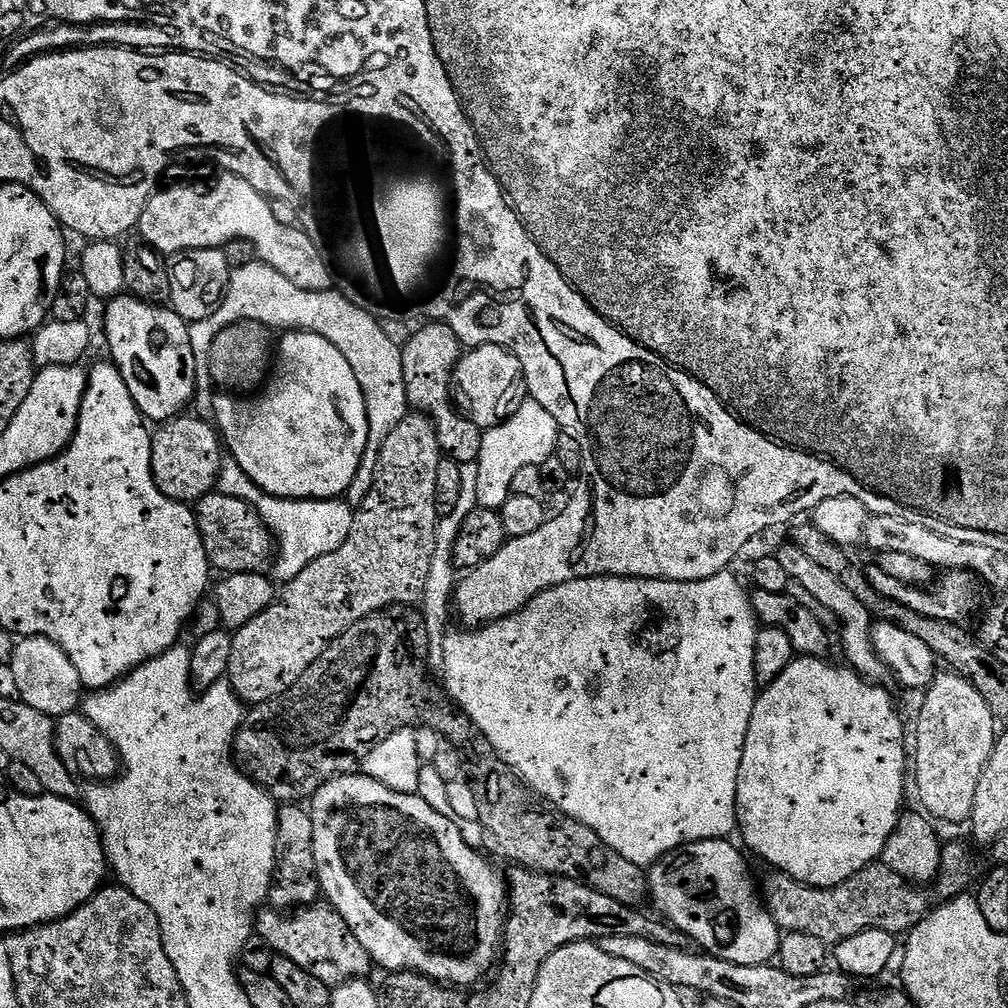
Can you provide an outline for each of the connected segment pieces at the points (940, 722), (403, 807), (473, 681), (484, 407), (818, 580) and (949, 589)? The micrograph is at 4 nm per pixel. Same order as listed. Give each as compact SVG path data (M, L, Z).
M950 670L939 671L924 695L926 696L916 718L914 750L912 749L912 775L916 778L918 796L925 807L922 808L933 819L938 818L950 824L965 823L973 810L978 780L998 737L998 730L994 728L996 721L982 694Z
M349 774L335 776L330 782L326 782L310 797L310 811L314 822L314 862L316 873L320 879L320 891L323 899L336 909L338 914L354 930L354 938L366 946L373 965L380 964L389 973L393 972L417 972L430 979L446 983L450 986L468 988L477 984L487 974L488 970L497 965L502 956L502 937L504 934L504 921L506 919L506 884L475 848L466 844L459 833L459 826L455 819L443 817L434 810L433 806L423 801L417 794L402 794L382 786L374 778L363 774Z
M725 570L725 571L723 571L723 572L719 572L719 573L718 573L718 574L714 574L714 575L713 575L713 576L711 576L711 577L710 577L710 578L706 578L706 579L705 579L705 580L695 580L695 581L694 581L694 582L678 582L678 581L677 581L677 580L643 580L643 579L642 579L642 578L638 578L638 577L637 577L637 576L595 576L595 577L594 577L594 578L578 578L578 579L577 579L577 580L575 580L575 581L574 581L574 582L562 582L562 583L561 583L561 584L559 584L559 585L558 585L558 586L554 586L554 587L553 587L553 588L548 588L548 589L546 589L546 590L545 590L545 591L544 591L544 592L543 592L543 593L542 593L542 594L538 594L538 595L537 595L537 596L535 596L535 598L533 598L533 600L531 600L531 602L529 602L529 604L527 604L527 606L526 606L526 607L525 607L525 608L523 608L523 609L522 609L522 610L518 610L518 611L517 611L517 612L515 612L515 613L514 613L514 614L510 614L510 615L509 615L509 616L506 616L506 617L504 617L504 618L502 618L502 619L501 619L501 620L495 620L495 621L494 621L494 622L493 622L493 624L486 624L486 625L483 625L483 626L481 626L481 627L479 627L479 628L474 628L474 629L471 629L471 630L460 630L460 631L464 631L464 632L454 632L454 630L452 630L452 631L449 631L449 632L448 632L448 633L447 633L447 636L446 636L446 638L445 638L445 643L446 643L446 645L447 645L447 655L446 655L446 657L445 657L445 666L444 666L444 668L443 668L443 671L442 671L442 677L444 677L444 680L443 680L443 679L442 679L442 684L443 684L443 687L444 687L444 688L445 688L445 689L446 689L446 691L447 691L447 693L448 693L448 698L449 698L449 700L451 700L451 701L452 701L452 703L453 703L453 704L455 704L455 705L456 705L456 707L457 707L457 708L459 708L459 709L460 709L460 711L461 711L461 712L465 712L465 714L466 714L466 715L468 715L468 717L470 717L470 718L471 718L471 719L472 719L472 721L473 721L473 722L474 722L474 726L478 726L478 730L479 730L479 731L480 731L480 732L481 732L481 733L482 733L482 734L484 734L484 735L485 735L485 736L486 736L486 738L488 738L488 739L489 739L489 742L490 742L490 744L491 744L491 746L493 746L493 748L494 748L494 750L495 750L495 751L496 751L496 753L497 753L497 754L498 754L498 755L500 755L500 760L501 760L501 761L502 761L502 762L503 762L503 763L504 763L504 764L506 764L506 765L508 765L508 767L509 767L509 768L511 768L511 769L512 769L512 771L513 771L513 772L515 772L515 773L516 773L516 775L517 775L517 776L519 776L519 777L520 777L520 779L521 779L521 780L523 780L523 781L524 781L524 783L525 783L525 784L527 784L527 785L528 785L528 787L529 787L529 788L531 788L531 789L532 789L532 791L533 791L533 792L535 792L535 793L536 793L536 795L537 795L537 796L539 796L539 797L540 797L540 799L541 799L541 800L543 800L543 801L545 801L545 802L547 802L547 803L549 803L549 804L551 804L551 805L552 805L552 807L553 807L553 808L557 808L557 810L558 810L558 811L560 811L560 812L564 812L564 813L566 813L566 814L567 814L567 815L568 815L568 816L569 816L569 817L570 817L570 818L571 818L571 820L577 820L577 821L578 821L578 822L582 822L582 826L586 826L586 827L587 827L587 828L589 828L589 829L590 829L590 830L594 830L594 834L595 834L595 835L596 835L596 839L597 839L597 840L601 840L601 841L602 841L602 842L606 842L606 846L610 846L610 850L614 850L614 851L615 851L615 852L617 852L617 853L618 853L618 854L622 854L622 858L626 858L626 859L627 859L627 860L629 860L629 861L630 861L630 862L634 862L634 863L635 863L635 864L639 864L639 865L641 865L641 866L651 866L651 865L653 865L653 864L655 864L655 863L656 863L656 861L657 861L657 860L660 860L660 859L661 859L661 857L663 857L663 856L664 856L664 855L666 855L666 854L667 854L667 852L673 852L673 850L674 850L674 849L675 849L675 848L681 848L681 846L683 846L683 845L684 845L684 844L693 844L693 843L694 843L694 842L702 842L702 841L703 841L703 840L722 840L722 839L725 839L725 838L728 838L728 837L731 837L731 836L732 836L732 835L733 835L733 833L735 833L735 832L736 832L736 831L737 831L737 828L738 828L738 825L737 825L737 822L736 822L736 795L737 795L737 794L738 794L738 766L742 766L742 750L743 750L743 749L744 749L744 743L745 743L745 742L746 742L746 730L750 730L750 714L754 714L754 706L755 706L755 705L756 705L756 698L757 698L757 695L758 695L758 685L757 685L757 683L756 683L756 680L755 680L755 664L754 664L754 648L755 648L755 638L756 638L756 634L757 634L757 631L758 631L758 619L757 619L757 617L756 617L756 615L755 615L755 613L754 613L754 612L753 612L753 610L752 610L752 602L751 602L751 599L750 599L750 596L749 596L749 593L748 593L748 592L747 592L747 591L746 591L746 592L745 592L745 593L744 593L744 588L743 588L743 586L742 586L742 585L740 585L740 584L739 584L739 582L738 582L738 581L736 581L736 580L735 580L735 578L734 578L734 577L732 577L732 576L731 576L731 574L730 574L730 573L731 573L731 571L728 571L728 570Z
M483 344L477 348L468 348L452 372L450 395L456 411L474 422L474 426L487 430L498 426L505 416L510 416L525 400L524 371L515 354L502 346Z
M786 542L785 545L777 552L776 557L782 565L784 571L788 576L789 581L797 584L810 596L814 596L817 602L826 610L833 612L833 614L842 622L840 628L840 636L844 639L844 652L848 655L847 663L851 667L855 668L861 676L876 682L881 678L880 675L885 675L886 669L883 662L881 662L877 656L876 651L872 648L872 617L869 612L866 611L862 602L859 602L858 598L855 598L854 594L847 590L846 586L843 586L832 574L827 573L822 569L822 566L817 566L810 558L807 558L806 554L802 553L802 550L794 547L792 543Z
M874 562L867 566L866 575L870 586L874 586L874 590L882 594L882 598L890 598L890 602L898 602L898 606L906 606L906 610L914 610L914 614L926 614L926 618L938 618L951 624L963 625L977 611L977 614L981 611L984 584L977 575L967 570L949 568L941 571L934 582L927 587L916 587L902 582L901 579L895 579L880 570Z

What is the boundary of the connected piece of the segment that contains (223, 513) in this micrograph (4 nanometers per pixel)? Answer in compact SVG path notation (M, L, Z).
M218 490L206 494L194 505L196 525L206 550L206 558L220 574L230 572L259 572L274 556L272 533L264 520L242 498L230 498Z

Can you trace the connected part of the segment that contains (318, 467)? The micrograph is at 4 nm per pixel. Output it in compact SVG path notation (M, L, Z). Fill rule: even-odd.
M295 330L285 331L281 336L284 337L281 340L279 337L278 347L274 352L274 367L266 381L268 392L261 391L259 394L252 394L247 398L240 394L217 395L212 401L212 412L214 417L216 416L214 427L220 433L227 455L234 462L238 462L238 466L242 466L242 470L248 475L250 482L254 482L266 494L277 496L283 500L334 500L343 497L348 492L350 482L354 482L354 474L358 474L358 466L362 462L362 454L366 450L368 441L366 398L362 394L362 386L358 386L358 378L354 378L354 370L350 370L350 362L346 362L346 358L342 358L342 350L338 350L338 346L326 342L326 338L313 332Z

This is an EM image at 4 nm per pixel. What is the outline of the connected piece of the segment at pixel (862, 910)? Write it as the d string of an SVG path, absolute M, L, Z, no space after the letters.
M881 862L868 864L862 870L858 870L858 874L854 874L849 880L833 888L810 888L807 884L799 884L797 880L791 880L785 872L773 871L771 875L772 877L765 884L762 884L762 899L768 908L768 913L774 918L774 922L784 932L814 934L814 938L822 938L822 942L829 946L841 944L846 938L850 938L867 928L886 930L893 934L907 934L930 911L928 896L924 893L925 889L907 883Z

